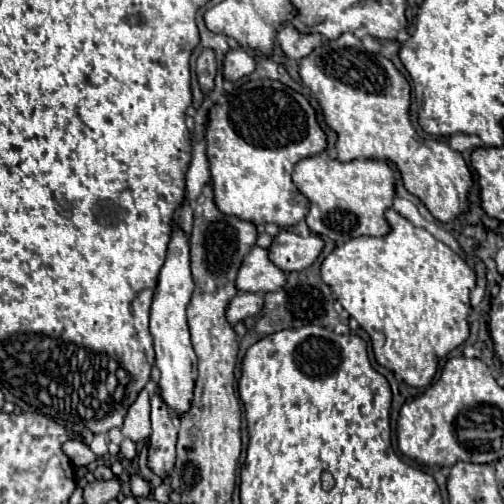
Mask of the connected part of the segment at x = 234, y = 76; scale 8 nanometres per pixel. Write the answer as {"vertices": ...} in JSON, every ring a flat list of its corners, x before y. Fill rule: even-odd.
{"vertices":[[230,50,222,62,222,74,226,80,234,82,242,76,248,76,254,70,254,58,242,50]]}

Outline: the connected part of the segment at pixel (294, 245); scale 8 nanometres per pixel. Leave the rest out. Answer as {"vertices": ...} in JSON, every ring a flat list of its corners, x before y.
{"vertices":[[281,230,280,234,272,240,272,246,268,248,268,256,284,272,304,270,318,258,322,246,324,242,316,234,302,238,292,231]]}

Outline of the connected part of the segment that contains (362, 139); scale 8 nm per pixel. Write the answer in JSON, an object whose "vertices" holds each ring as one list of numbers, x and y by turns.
{"vertices":[[342,34,334,42,324,40,310,56,302,58,298,74,318,100,326,124,338,134,336,152,340,162,372,158,394,164,404,188,418,196,440,222,450,222,460,210,466,210,472,174,464,158,446,142,426,142,416,134,408,118,410,84,388,58,366,50,354,34]]}

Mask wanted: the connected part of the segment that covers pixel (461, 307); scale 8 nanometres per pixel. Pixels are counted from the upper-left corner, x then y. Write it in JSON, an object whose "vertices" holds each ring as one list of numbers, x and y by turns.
{"vertices":[[388,208,386,210,386,220,390,222,390,232,384,236,384,238,352,238,348,240,344,246,336,246,322,262,322,268,320,268,320,274,322,274,322,280,332,288,332,292,336,294,336,298,340,300,340,304,344,306,344,310,368,332,370,340,372,340,372,350,374,350,374,356,378,362,382,362,380,366,392,370,396,376,400,376,406,384,410,386,416,386,416,388,424,388,430,384,430,380,434,378,436,374,436,366,438,366,438,360,442,356,446,356,450,350,454,350,458,344,462,344,466,338,468,338,468,312,470,312,470,300,468,300,468,292,470,288,474,288,476,284,476,272,472,270,472,266,466,264,464,258,460,258,450,246,446,246,444,242,436,240,428,230,424,228,418,228,418,226,412,226,406,218,402,218,396,210]]}

